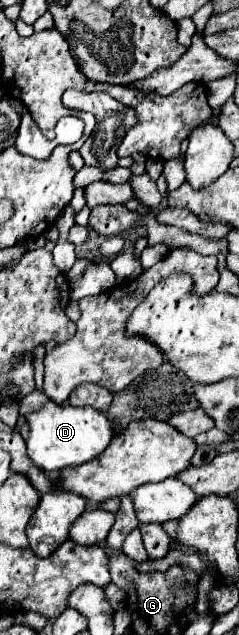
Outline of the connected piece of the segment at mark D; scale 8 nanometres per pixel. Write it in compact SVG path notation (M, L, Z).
M47 401L41 409L27 413L25 421L29 425L27 437L29 459L45 473L61 471L63 467L81 465L87 463L89 459L95 459L107 449L115 435L105 413L93 407L73 407L69 403L57 405L53 401Z

